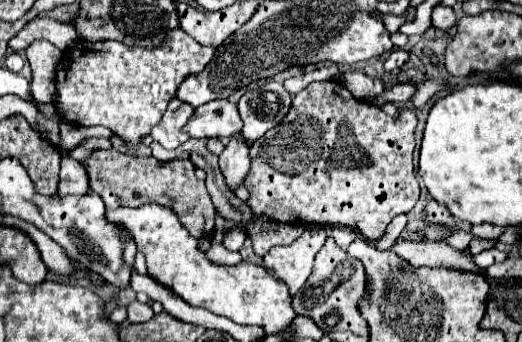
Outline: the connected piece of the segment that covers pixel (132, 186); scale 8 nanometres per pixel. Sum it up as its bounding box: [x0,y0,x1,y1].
[88,149,214,237]

